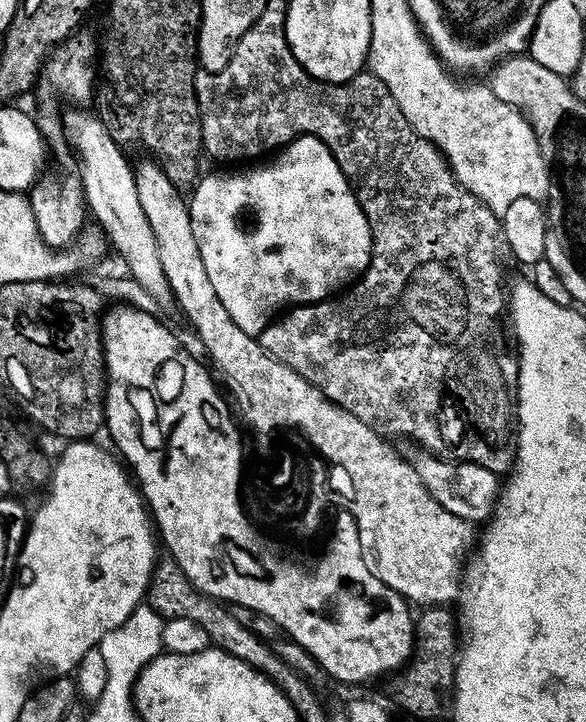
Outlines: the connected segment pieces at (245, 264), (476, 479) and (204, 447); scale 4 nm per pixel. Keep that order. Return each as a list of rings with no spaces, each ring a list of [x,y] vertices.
[[[298,136],[276,158],[277,160],[273,164],[268,164],[265,168],[256,168],[253,172],[240,172],[237,176],[201,175],[191,189],[192,200],[190,196],[187,201],[194,238],[198,242],[198,250],[202,250],[202,263],[206,265],[206,278],[210,278],[210,282],[214,286],[215,299],[220,307],[226,310],[226,314],[230,314],[230,318],[234,318],[234,322],[243,332],[255,337],[259,337],[260,332],[273,317],[281,310],[287,309],[289,305],[299,306],[327,300],[333,294],[339,293],[345,286],[351,285],[368,269],[368,263],[372,257],[372,235],[366,214],[362,214],[362,206],[358,206],[356,195],[352,193],[351,184],[342,174],[334,154],[330,154],[327,146],[313,136]]]
[[[418,452],[410,463],[419,480],[427,486],[427,492],[444,510],[471,524],[485,523],[495,511],[500,493],[499,475],[474,462],[450,461],[433,453]]]
[[[123,302],[117,303],[115,306],[117,308],[109,307],[102,317],[104,367],[106,369],[104,423],[106,432],[112,435],[112,440],[116,443],[117,449],[115,448],[115,451],[123,457],[127,467],[131,469],[138,481],[138,487],[150,509],[155,527],[158,529],[159,539],[162,541],[163,547],[164,544],[168,547],[167,555],[178,562],[178,566],[184,571],[188,581],[203,596],[213,596],[228,606],[246,606],[253,614],[268,616],[276,623],[277,629],[285,637],[291,638],[295,644],[302,646],[309,652],[320,663],[320,667],[325,673],[329,672],[334,679],[341,680],[344,684],[364,684],[367,680],[376,680],[379,676],[386,675],[387,672],[393,671],[392,673],[395,673],[397,670],[403,669],[404,665],[411,660],[414,647],[412,616],[408,613],[410,604],[403,596],[387,588],[372,573],[370,566],[366,566],[362,554],[362,542],[358,542],[358,522],[349,514],[342,514],[337,518],[336,529],[333,530],[332,537],[329,538],[328,545],[325,546],[324,553],[320,556],[320,561],[317,564],[315,562],[313,568],[299,570],[287,566],[286,563],[278,563],[274,558],[264,560],[263,556],[266,556],[266,550],[262,546],[262,541],[259,540],[259,536],[256,536],[254,526],[249,526],[248,521],[241,516],[236,505],[236,474],[240,463],[240,448],[237,445],[236,431],[232,428],[231,420],[228,420],[229,401],[224,401],[220,397],[220,392],[216,389],[211,374],[180,345],[179,338],[162,321],[155,320],[158,318],[153,313],[143,312],[142,309],[131,307]]]

